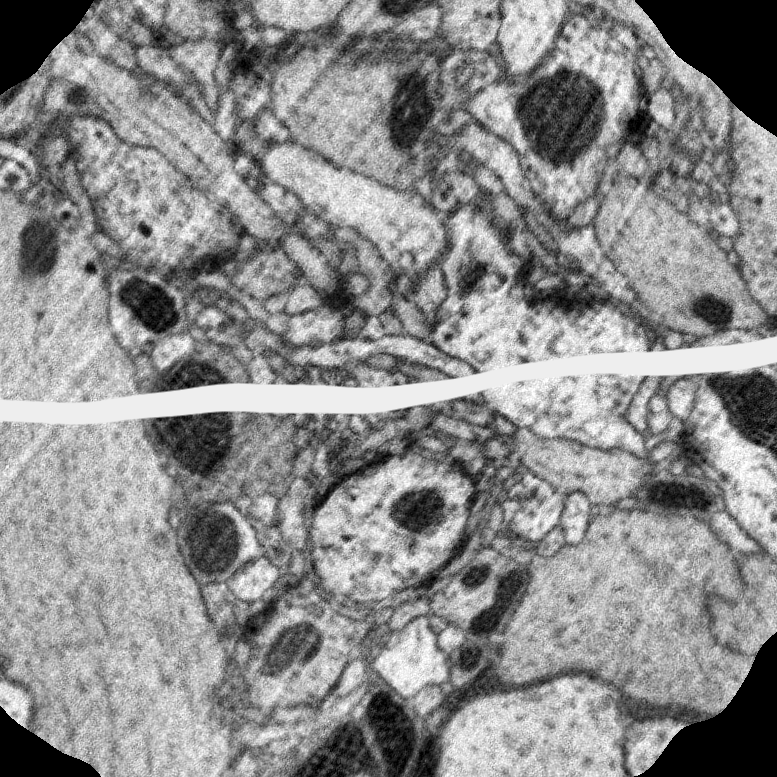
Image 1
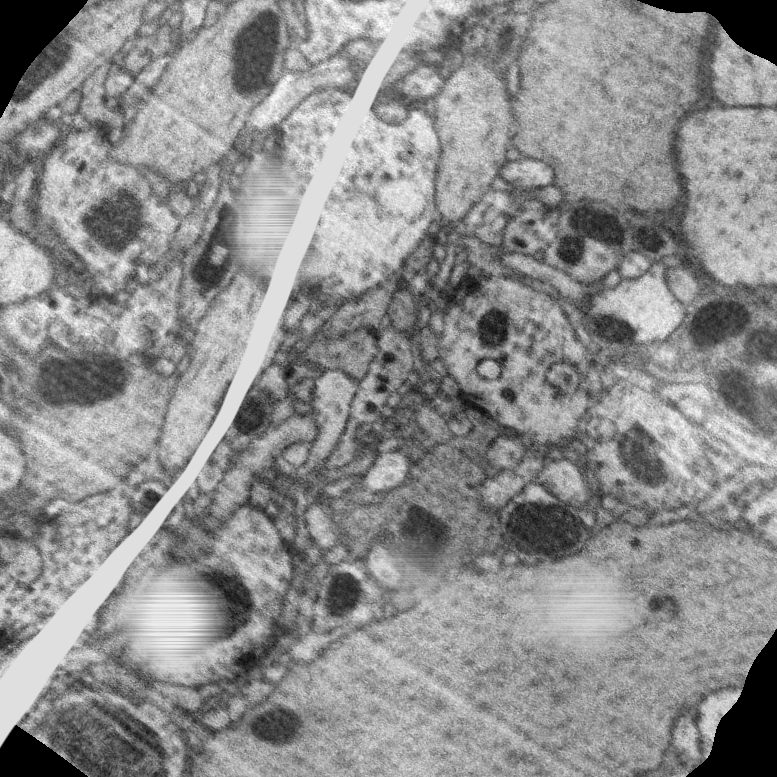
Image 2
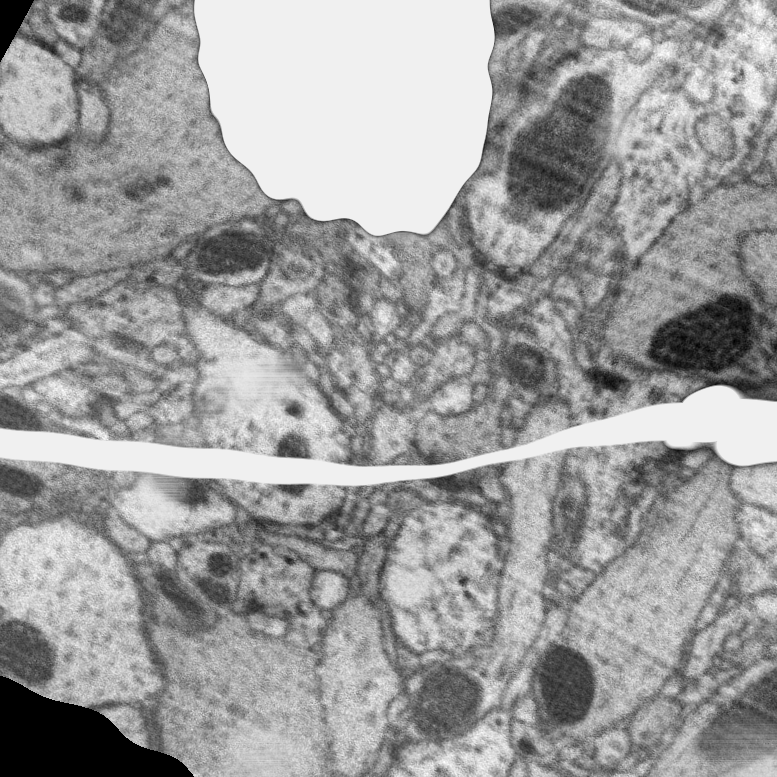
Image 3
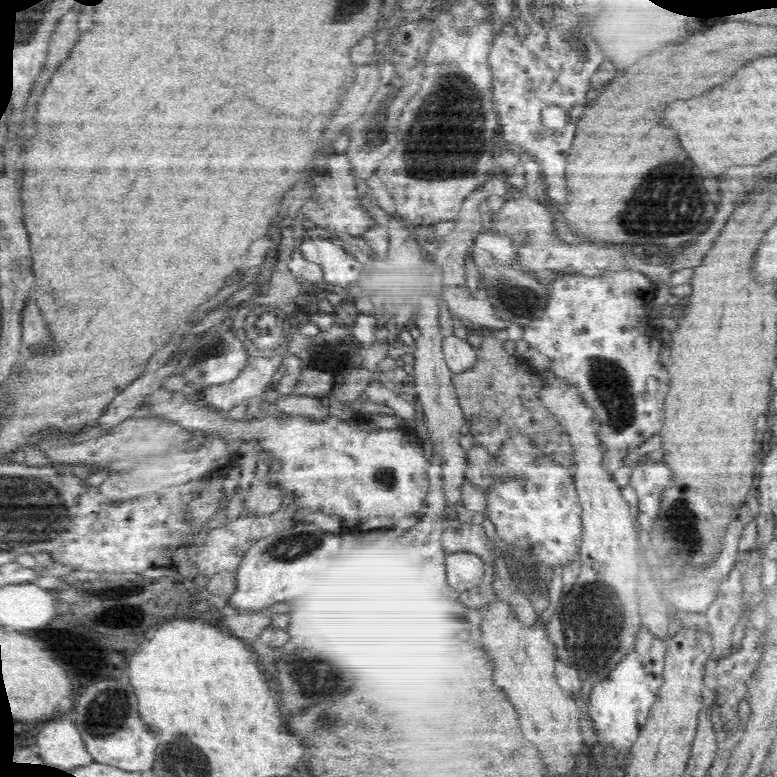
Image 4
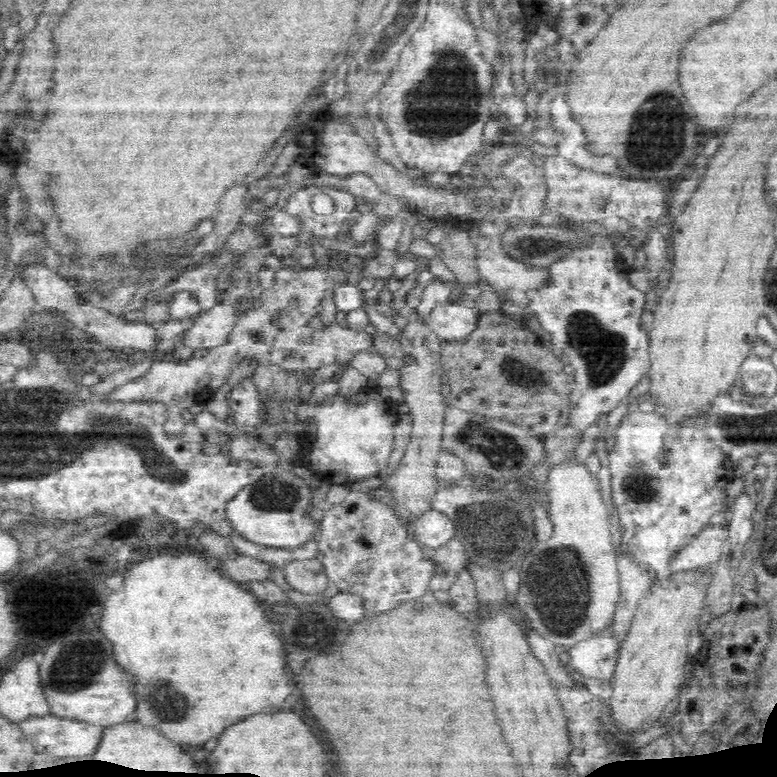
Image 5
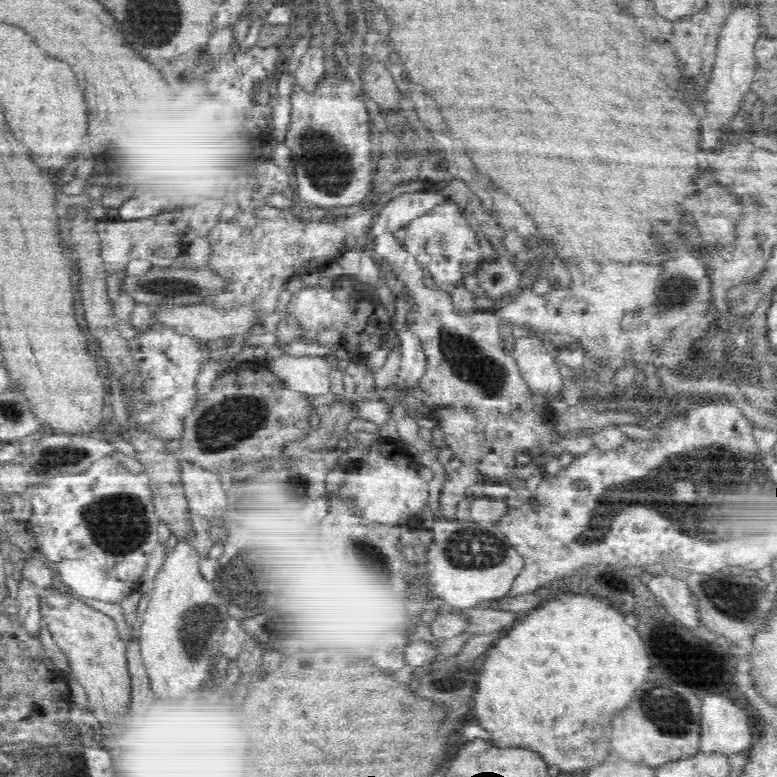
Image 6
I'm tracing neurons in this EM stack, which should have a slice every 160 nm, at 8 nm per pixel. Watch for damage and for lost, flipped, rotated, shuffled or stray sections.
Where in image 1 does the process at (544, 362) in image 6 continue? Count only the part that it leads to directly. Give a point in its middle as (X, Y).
(254, 579)

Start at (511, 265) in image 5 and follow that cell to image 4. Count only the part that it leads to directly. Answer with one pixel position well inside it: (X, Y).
(476, 308)

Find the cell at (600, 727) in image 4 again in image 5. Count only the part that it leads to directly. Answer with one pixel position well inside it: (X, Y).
(595, 659)

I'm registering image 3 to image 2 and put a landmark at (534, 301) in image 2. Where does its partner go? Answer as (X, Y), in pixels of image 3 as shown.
(246, 507)

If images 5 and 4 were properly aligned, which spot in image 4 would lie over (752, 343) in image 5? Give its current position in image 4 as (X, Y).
(768, 380)

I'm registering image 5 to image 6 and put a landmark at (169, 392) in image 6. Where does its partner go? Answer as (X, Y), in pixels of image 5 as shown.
(590, 342)

